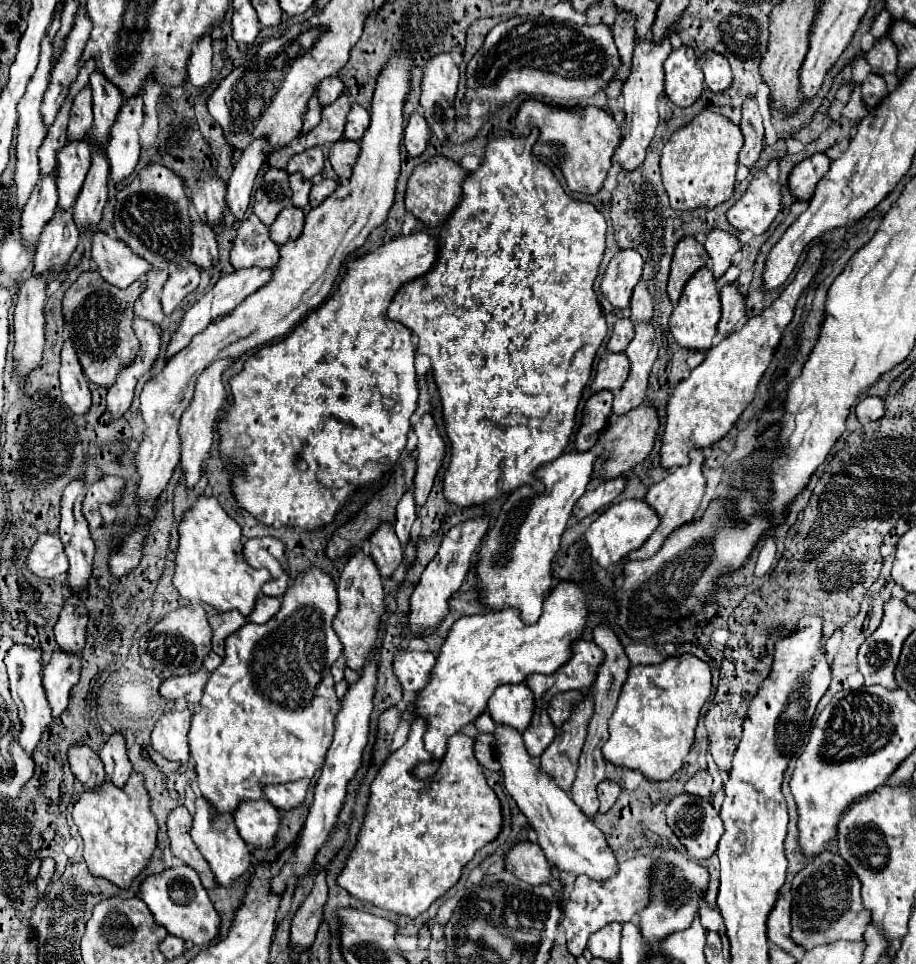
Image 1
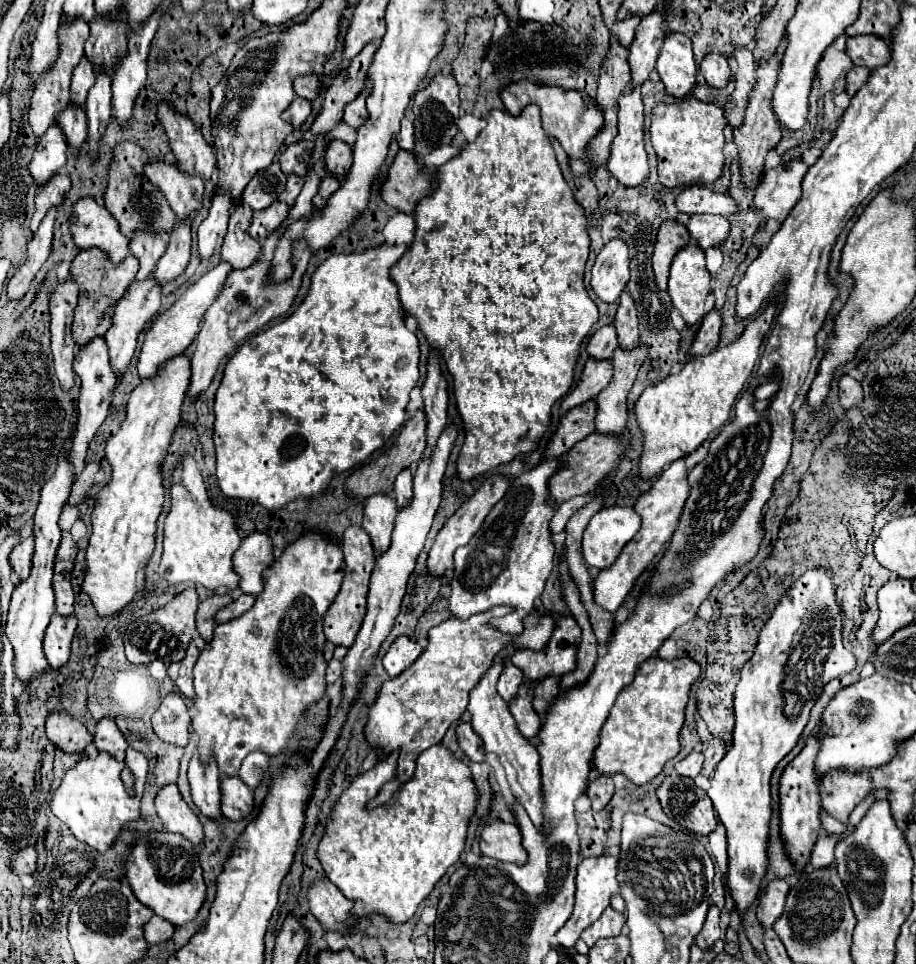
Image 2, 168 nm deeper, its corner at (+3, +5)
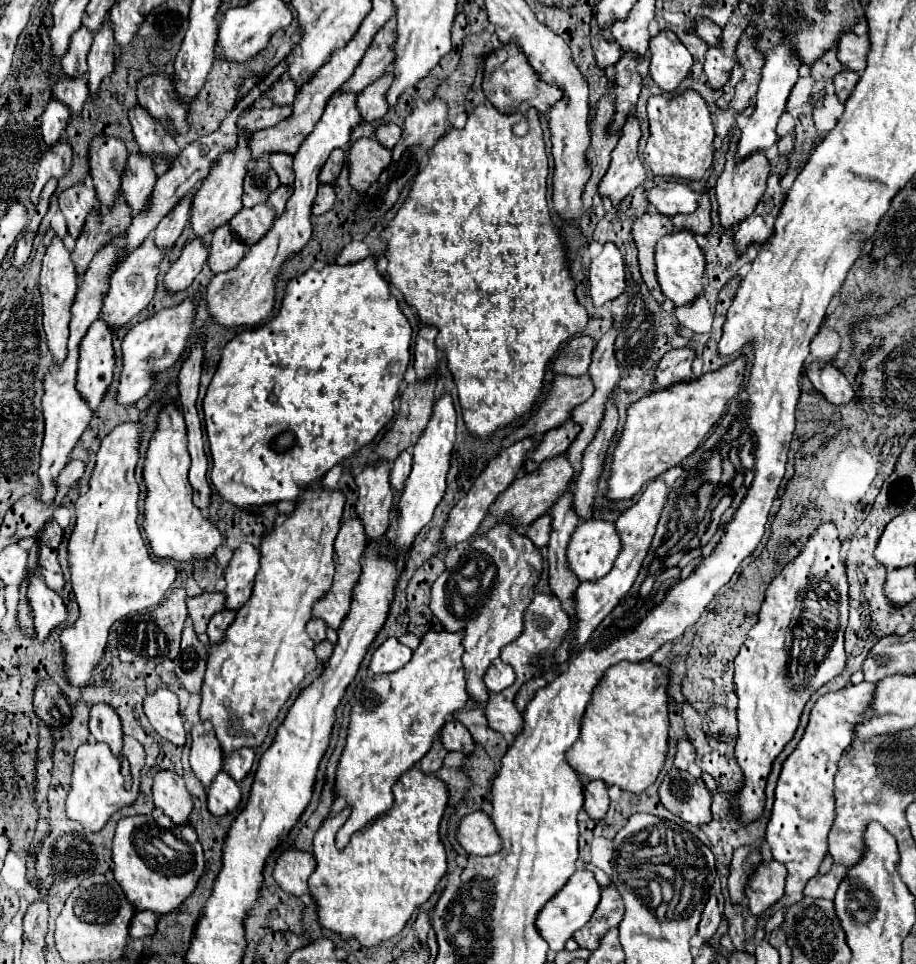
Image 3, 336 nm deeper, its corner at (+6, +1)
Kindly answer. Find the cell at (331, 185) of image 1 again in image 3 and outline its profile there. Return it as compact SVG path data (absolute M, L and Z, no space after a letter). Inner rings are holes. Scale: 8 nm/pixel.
M321 184L319 186L319 192L317 192L317 198L315 198L315 204L313 204L313 214L325 214L327 210L331 210L335 202L335 190L331 184Z

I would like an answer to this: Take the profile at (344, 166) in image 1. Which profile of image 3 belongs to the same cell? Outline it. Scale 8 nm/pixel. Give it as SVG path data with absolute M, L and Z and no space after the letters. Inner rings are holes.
M341 148L333 150L333 154L331 154L329 160L325 162L325 166L321 168L319 182L321 182L321 184L331 184L331 182L335 182L335 178L339 176L343 164L345 164L345 152L343 152Z

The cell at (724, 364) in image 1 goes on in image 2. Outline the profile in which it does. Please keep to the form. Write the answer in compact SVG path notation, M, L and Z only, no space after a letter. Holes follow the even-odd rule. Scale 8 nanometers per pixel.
M778 300L754 318L738 340L728 346L718 346L718 350L706 354L704 358L692 356L678 374L672 374L642 392L634 408L638 424L644 432L644 454L640 460L642 478L652 478L674 460L688 456L710 436L710 432L720 430L728 422L730 410L760 356L760 344L772 326L776 310Z

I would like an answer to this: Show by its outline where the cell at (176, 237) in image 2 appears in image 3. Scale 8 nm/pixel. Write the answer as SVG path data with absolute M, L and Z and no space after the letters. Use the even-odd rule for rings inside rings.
M193 190L181 198L181 202L177 202L177 206L159 222L157 230L155 230L155 242L159 248L171 248L175 244L175 240L179 238L179 234L183 232L185 224L189 222L189 208L191 208L191 198L193 198Z

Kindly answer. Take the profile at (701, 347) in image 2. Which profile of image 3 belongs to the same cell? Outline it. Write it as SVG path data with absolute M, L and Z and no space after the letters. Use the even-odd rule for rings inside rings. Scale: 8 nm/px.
M689 348L671 350L669 354L665 354L665 358L661 358L661 362L657 364L655 386L663 390L677 382L687 382L693 376L691 374L693 358L695 358L695 352Z

